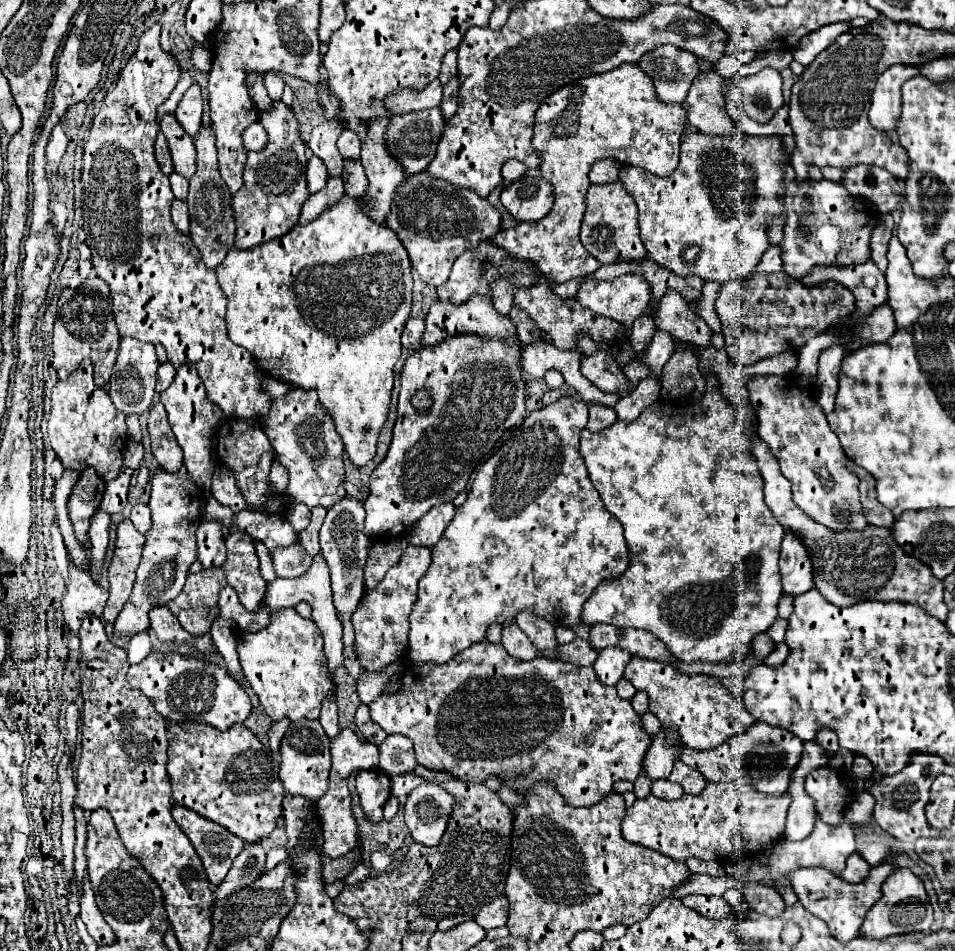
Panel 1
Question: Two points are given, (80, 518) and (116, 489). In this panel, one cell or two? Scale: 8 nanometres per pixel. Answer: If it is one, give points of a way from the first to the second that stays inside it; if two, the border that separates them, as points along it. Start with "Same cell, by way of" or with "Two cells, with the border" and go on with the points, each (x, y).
Two cells, with the border (99, 510), (101, 500), (103, 499), (104, 493), (106, 491), (107, 482)

